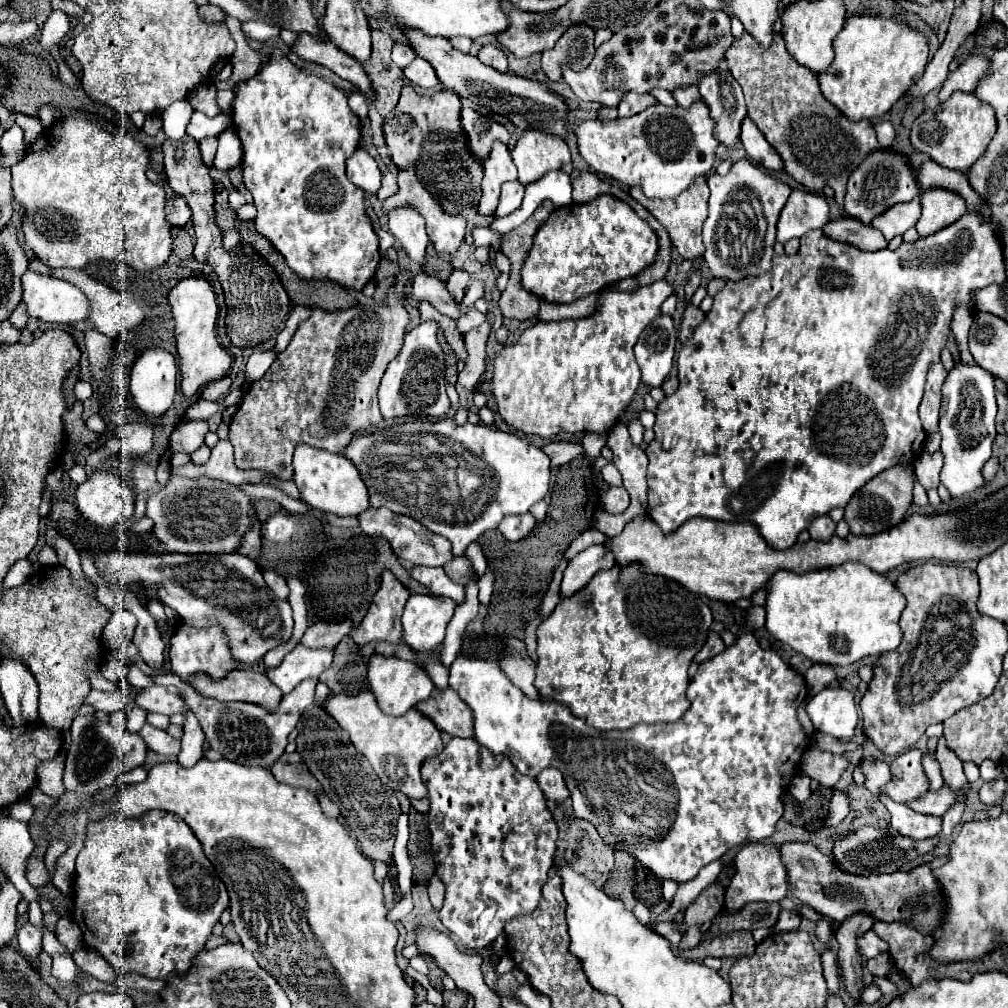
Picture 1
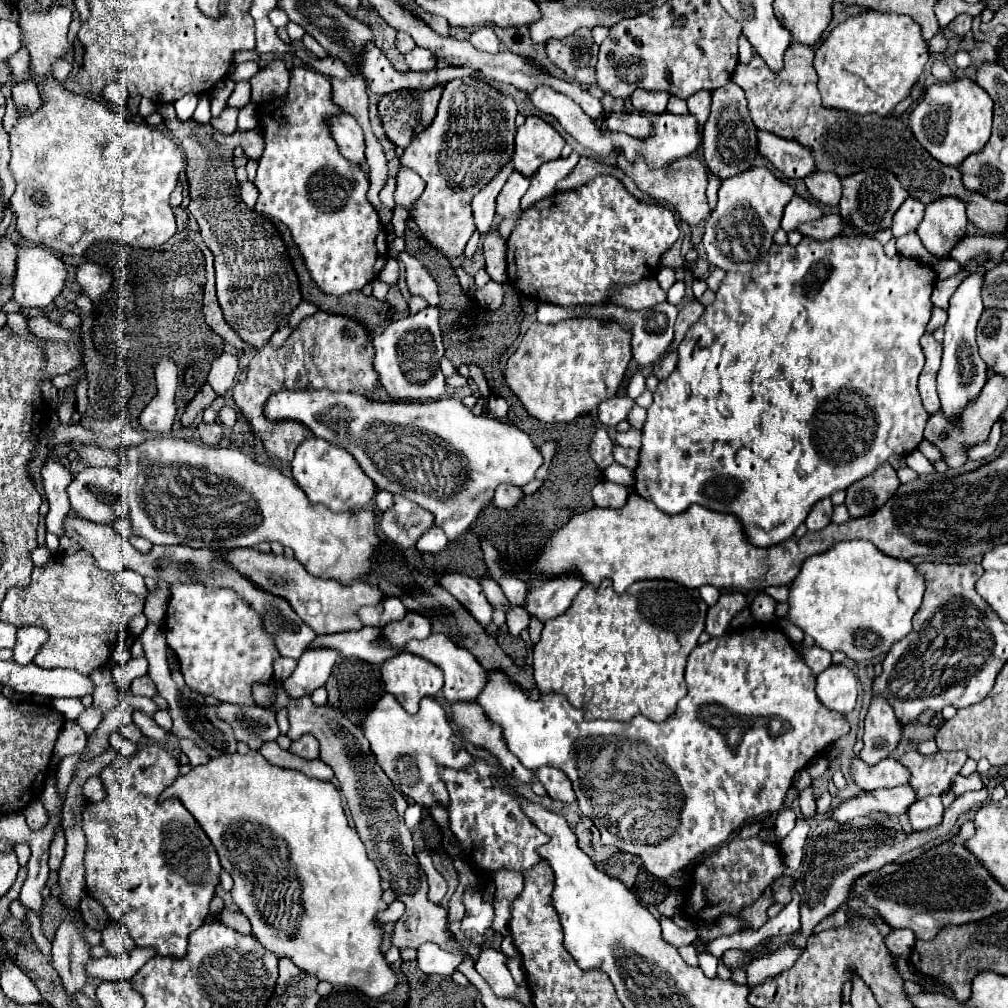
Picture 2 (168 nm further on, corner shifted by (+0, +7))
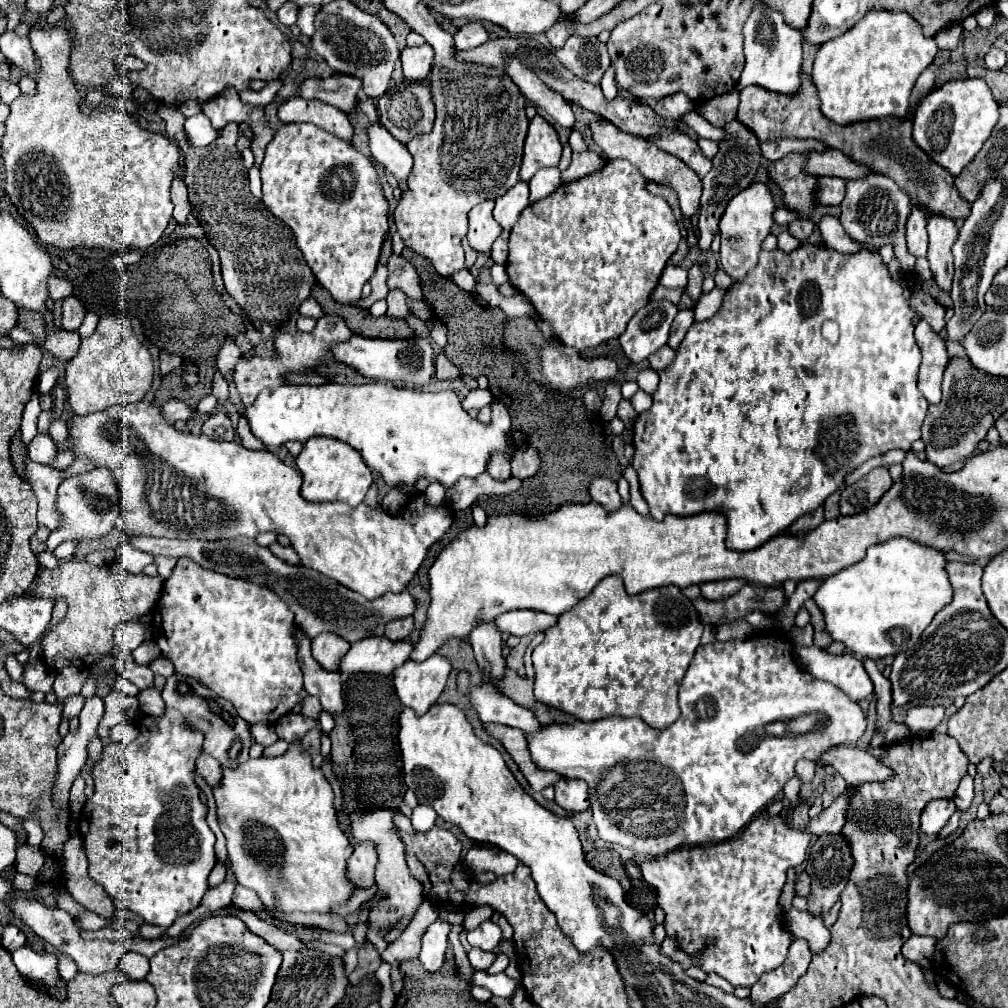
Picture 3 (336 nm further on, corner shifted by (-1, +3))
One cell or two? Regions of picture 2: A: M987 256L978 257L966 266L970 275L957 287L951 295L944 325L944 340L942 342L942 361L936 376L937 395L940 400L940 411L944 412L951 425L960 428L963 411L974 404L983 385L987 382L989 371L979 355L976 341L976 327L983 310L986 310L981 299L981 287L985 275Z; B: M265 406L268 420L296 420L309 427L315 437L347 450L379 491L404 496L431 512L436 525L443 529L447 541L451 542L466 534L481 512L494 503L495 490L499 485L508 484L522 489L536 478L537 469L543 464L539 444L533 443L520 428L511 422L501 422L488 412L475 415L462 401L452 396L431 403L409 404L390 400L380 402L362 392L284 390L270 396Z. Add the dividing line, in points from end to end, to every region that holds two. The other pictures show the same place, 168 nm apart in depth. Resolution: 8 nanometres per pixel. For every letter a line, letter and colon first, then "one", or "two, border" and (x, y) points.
A: one
B: one

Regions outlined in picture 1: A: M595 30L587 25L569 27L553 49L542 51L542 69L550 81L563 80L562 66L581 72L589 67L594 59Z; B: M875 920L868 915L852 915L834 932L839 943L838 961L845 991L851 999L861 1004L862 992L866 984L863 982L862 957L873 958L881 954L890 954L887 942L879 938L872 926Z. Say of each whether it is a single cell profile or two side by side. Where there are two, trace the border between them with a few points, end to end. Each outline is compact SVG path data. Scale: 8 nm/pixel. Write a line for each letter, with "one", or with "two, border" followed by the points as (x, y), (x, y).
A: one
B: two, border (871, 930), (857, 939), (857, 946), (864, 955)

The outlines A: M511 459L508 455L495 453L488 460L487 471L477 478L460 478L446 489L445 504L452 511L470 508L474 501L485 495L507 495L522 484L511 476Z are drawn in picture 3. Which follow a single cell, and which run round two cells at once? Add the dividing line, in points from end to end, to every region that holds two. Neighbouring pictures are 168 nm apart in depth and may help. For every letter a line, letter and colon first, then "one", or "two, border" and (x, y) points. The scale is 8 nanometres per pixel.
A: two, border (487, 470), (493, 478), (503, 480), (511, 477)

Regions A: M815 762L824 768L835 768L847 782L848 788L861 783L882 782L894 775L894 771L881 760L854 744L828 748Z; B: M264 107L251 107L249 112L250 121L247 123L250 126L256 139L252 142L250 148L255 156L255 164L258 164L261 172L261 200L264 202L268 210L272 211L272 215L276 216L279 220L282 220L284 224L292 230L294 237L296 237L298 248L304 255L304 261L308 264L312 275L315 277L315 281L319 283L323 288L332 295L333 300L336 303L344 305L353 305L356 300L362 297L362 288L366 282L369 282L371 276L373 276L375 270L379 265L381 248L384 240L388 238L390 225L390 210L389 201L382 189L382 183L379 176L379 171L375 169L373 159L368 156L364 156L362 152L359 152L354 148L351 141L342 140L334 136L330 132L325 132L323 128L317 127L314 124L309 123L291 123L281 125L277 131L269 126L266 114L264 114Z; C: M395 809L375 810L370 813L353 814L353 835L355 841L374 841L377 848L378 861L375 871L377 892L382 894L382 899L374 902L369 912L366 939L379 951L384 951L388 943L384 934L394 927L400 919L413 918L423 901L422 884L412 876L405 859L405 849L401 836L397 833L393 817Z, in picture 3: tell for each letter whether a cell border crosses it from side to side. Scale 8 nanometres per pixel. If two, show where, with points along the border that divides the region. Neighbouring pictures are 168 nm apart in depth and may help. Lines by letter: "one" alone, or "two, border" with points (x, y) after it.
A: one
B: two, border (275, 131), (264, 148), (262, 161), (259, 165)
C: one

